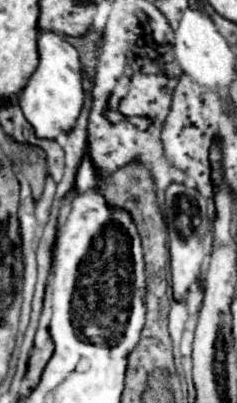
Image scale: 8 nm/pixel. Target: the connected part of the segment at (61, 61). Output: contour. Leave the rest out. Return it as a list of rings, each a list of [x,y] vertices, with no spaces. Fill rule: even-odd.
[[[41,30],[37,46],[39,64],[27,84],[19,90],[19,106],[39,138],[57,138],[61,130],[73,128],[83,106],[81,62],[77,50],[63,36],[51,30]]]

